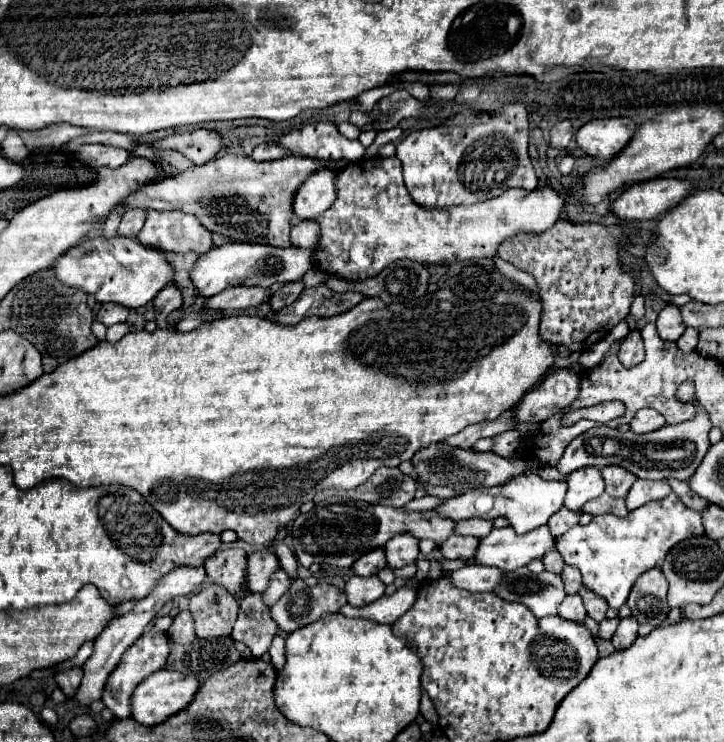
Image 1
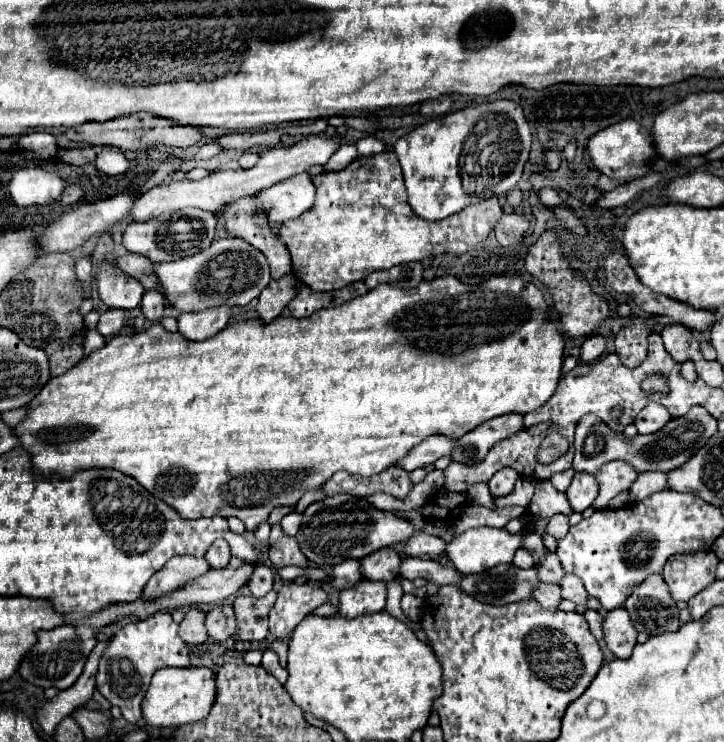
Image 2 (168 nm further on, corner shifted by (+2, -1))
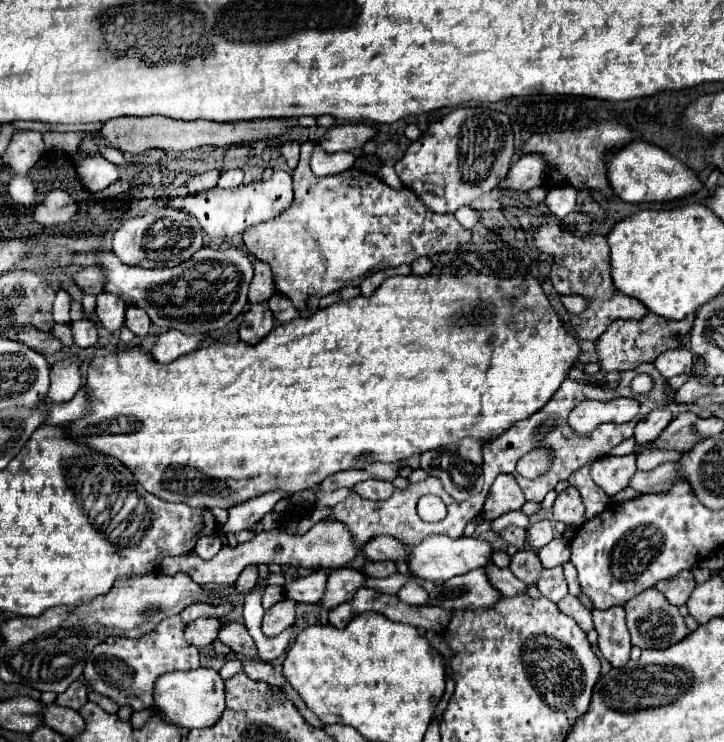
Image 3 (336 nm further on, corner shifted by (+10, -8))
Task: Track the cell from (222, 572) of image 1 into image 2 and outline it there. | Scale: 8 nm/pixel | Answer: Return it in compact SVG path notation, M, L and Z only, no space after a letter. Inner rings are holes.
M216 540L216 542L208 548L208 552L206 552L204 558L208 560L210 568L226 568L226 564L228 564L228 560L230 560L230 548L228 548L226 540Z

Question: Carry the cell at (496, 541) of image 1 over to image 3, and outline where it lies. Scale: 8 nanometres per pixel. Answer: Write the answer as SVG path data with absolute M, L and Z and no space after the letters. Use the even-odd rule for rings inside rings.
M430 535L422 543L410 549L408 557L408 571L416 579L432 579L432 581L446 581L456 575L464 575L472 569L484 567L492 559L492 545L488 541L472 539L472 537L458 537L450 539L444 535Z

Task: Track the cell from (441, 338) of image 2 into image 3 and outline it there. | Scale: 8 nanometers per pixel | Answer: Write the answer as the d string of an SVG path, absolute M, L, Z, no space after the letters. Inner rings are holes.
M398 275L384 281L370 299L360 295L356 299L334 303L326 309L318 309L310 319L300 317L290 323L278 325L258 345L246 345L242 341L234 345L216 343L210 347L200 347L184 357L178 357L168 365L156 363L148 353L140 353L138 347L118 351L106 357L96 357L88 365L88 395L92 415L70 423L70 435L72 439L86 443L98 449L100 453L122 461L136 475L136 479L148 493L164 501L182 501L190 507L204 509L228 509L266 491L306 491L338 471L362 469L378 461L404 461L412 455L420 455L424 451L442 447L444 443L452 443L456 439L494 439L502 435L508 427L512 427L516 421L540 411L558 391L560 383L568 377L568 371L574 367L578 357L580 343L574 339L574 335L570 335L564 329L560 317L552 309L546 293L534 277L502 279L492 275Z

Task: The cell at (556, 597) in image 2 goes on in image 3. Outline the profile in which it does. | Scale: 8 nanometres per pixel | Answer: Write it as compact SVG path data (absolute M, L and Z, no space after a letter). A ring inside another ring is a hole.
M488 563L488 567L484 571L488 575L488 581L502 595L520 595L520 593L526 591L526 585L520 579L516 579L510 569L502 569L502 567L496 567L494 563Z

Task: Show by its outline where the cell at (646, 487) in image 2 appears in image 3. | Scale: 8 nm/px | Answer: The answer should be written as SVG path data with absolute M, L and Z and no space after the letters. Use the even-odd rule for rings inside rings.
M640 451L636 453L636 467L640 471L650 471L654 467L658 467L660 463L666 463L666 461L676 461L680 459L682 455L686 455L684 451Z

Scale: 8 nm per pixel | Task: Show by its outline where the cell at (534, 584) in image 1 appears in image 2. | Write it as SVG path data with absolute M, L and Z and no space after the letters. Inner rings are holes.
M498 564L488 572L466 576L458 588L472 594L480 602L502 606L532 598L532 592L538 582L540 578L536 568L522 570L514 564Z

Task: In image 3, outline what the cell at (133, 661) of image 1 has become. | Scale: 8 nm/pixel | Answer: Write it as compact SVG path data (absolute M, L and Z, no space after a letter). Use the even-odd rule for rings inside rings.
M176 615L160 621L154 627L154 631L138 639L118 637L114 645L100 643L94 647L82 675L94 691L110 697L120 707L132 705L134 711L148 709L154 703L152 691L160 675L168 671L188 671L188 669L200 667L198 649L184 639L184 629L186 629L186 623L180 619L180 615Z

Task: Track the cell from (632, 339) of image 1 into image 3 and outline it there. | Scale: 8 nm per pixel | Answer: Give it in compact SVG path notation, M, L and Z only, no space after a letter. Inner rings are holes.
M646 313L642 319L638 321L614 321L608 325L608 329L598 337L596 341L596 353L600 357L600 367L604 371L628 371L634 369L642 363L652 363L656 361L656 357L668 349L678 349L682 347L684 337L690 333L694 323L694 315L688 315L680 321L672 321L672 319L664 319L652 313Z

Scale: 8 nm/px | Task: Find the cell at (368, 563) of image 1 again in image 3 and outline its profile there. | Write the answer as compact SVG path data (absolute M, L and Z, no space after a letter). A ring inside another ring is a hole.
M312 571L306 577L298 577L284 585L286 595L296 603L318 603L326 589L326 571Z

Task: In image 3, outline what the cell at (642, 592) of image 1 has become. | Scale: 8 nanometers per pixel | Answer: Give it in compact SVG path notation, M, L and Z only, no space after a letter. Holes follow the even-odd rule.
M652 587L644 591L642 595L636 595L636 599L630 599L626 605L626 621L632 635L632 645L640 649L666 649L678 641L682 641L690 631L684 623L684 617L678 613L678 607L670 605L664 595Z

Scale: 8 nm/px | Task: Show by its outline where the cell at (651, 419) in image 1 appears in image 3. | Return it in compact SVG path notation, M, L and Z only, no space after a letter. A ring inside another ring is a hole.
M654 409L652 413L648 413L634 429L634 439L638 445L656 441L658 435L668 427L668 423L674 419L670 409Z

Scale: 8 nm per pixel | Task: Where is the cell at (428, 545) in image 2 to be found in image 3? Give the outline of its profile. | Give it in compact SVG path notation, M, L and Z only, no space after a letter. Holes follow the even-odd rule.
M380 535L376 539L370 539L364 545L364 555L370 561L394 561L394 559L406 561L408 549L400 541L396 541L392 537L386 537L386 535Z

